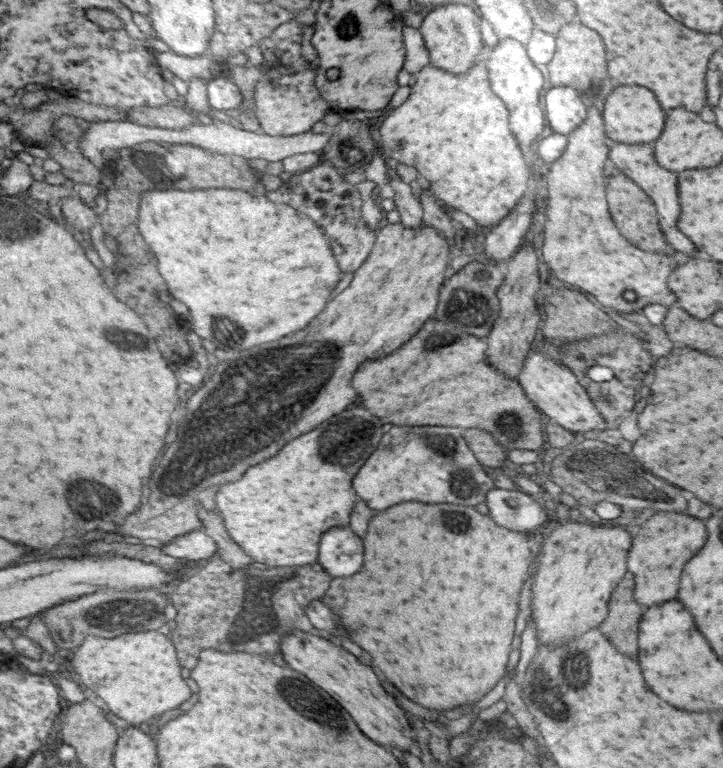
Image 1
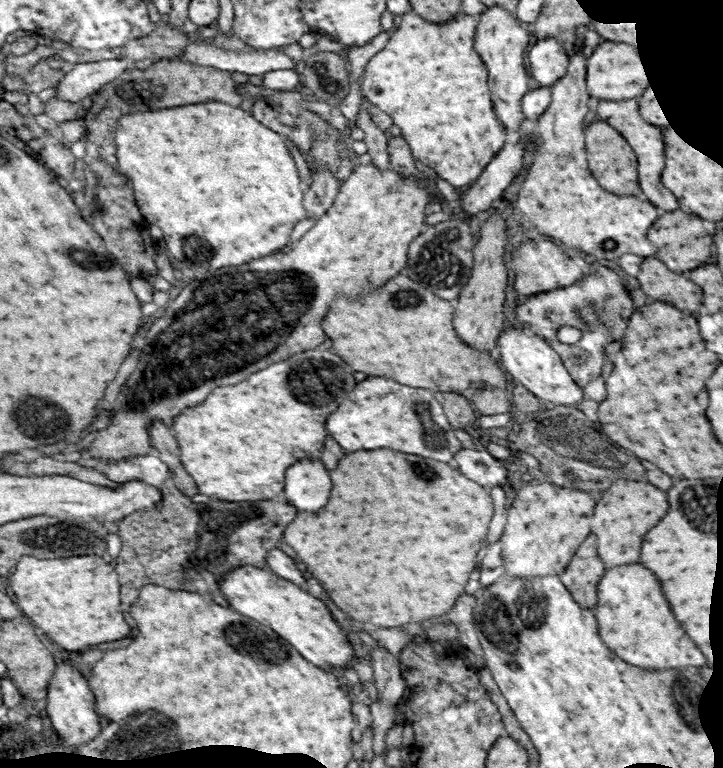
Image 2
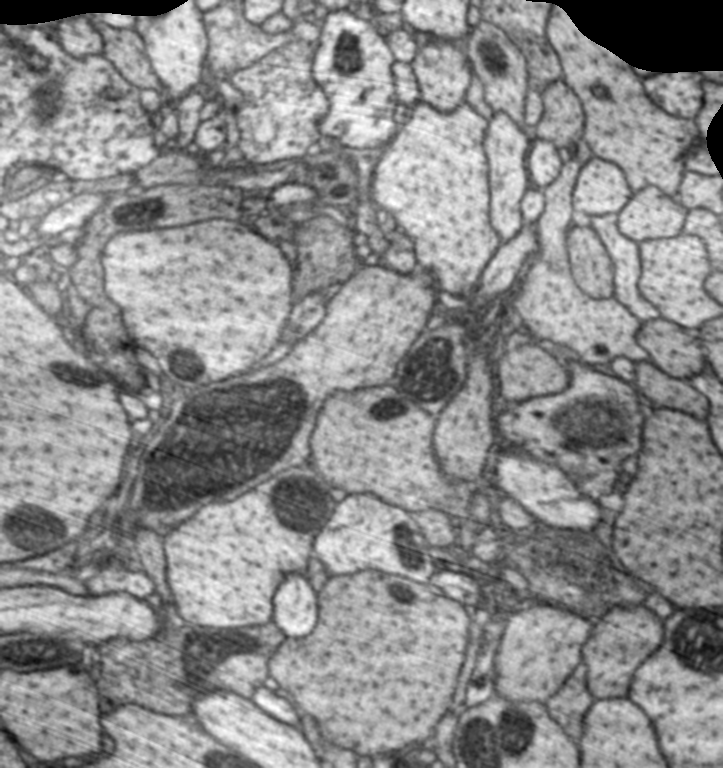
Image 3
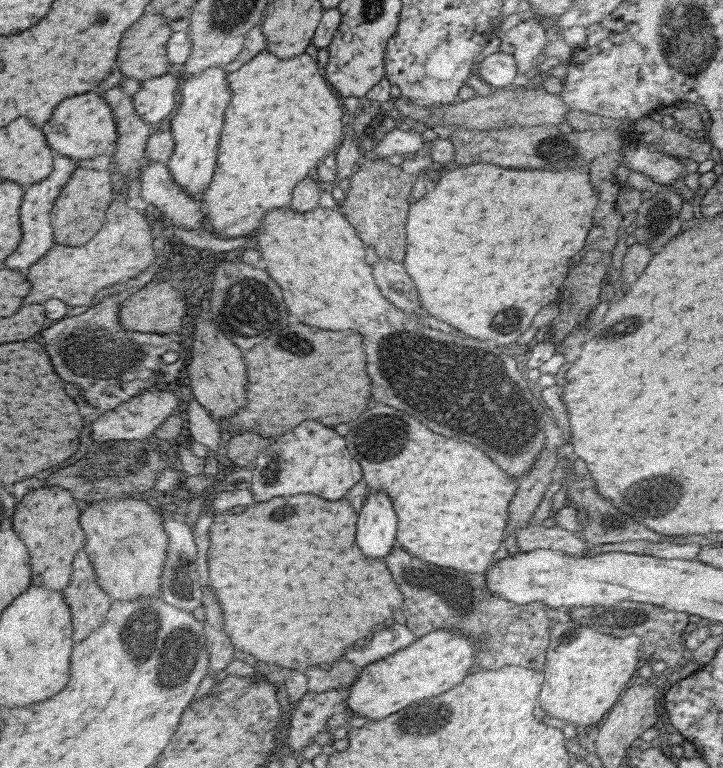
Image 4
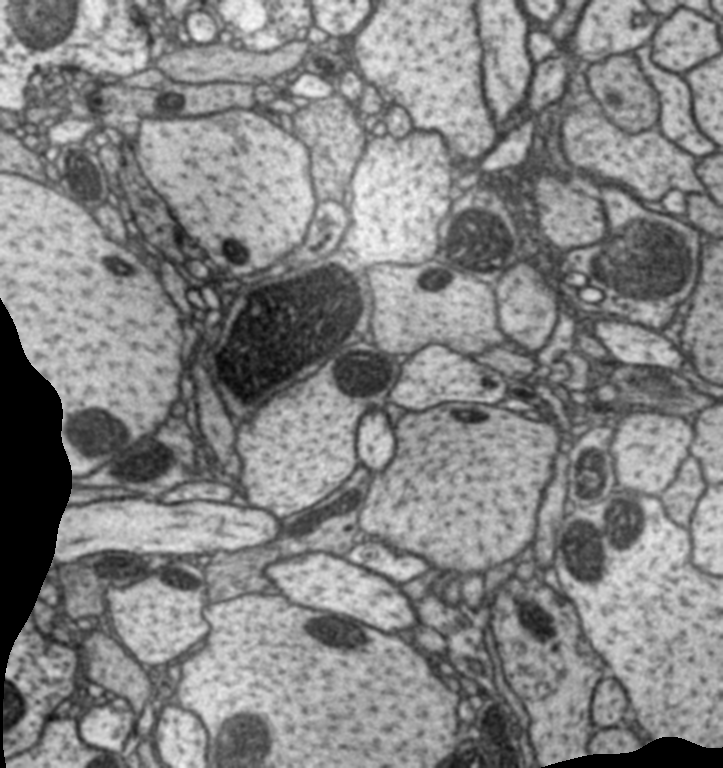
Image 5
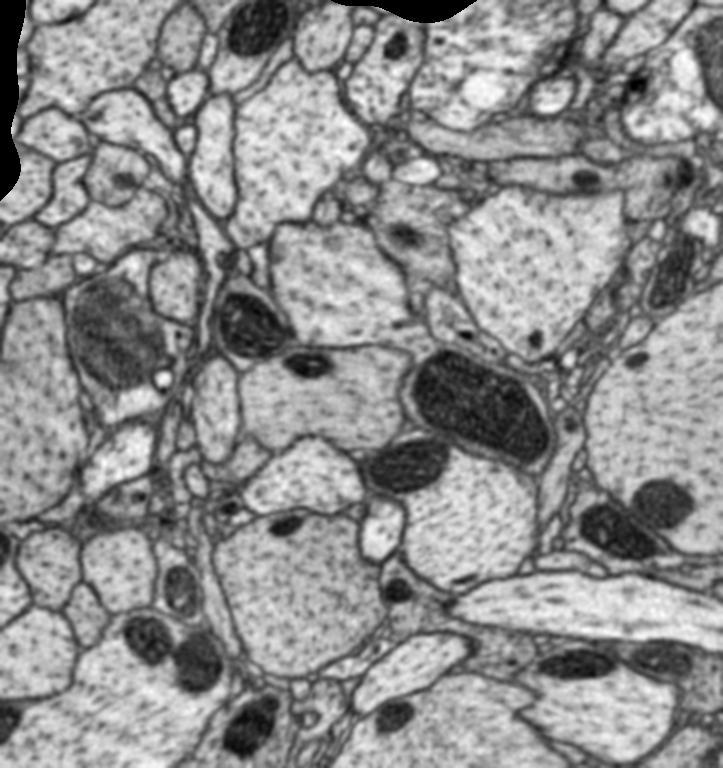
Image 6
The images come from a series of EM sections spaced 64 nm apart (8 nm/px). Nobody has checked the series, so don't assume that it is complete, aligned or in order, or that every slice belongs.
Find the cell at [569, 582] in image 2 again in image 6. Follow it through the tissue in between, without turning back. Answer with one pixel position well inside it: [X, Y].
[88, 620]

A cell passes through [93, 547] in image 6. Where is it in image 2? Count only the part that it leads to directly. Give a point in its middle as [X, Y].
[545, 523]

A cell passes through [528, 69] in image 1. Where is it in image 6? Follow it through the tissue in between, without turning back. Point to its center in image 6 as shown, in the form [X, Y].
[210, 168]

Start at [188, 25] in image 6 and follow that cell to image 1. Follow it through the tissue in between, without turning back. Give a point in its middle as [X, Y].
[580, 62]

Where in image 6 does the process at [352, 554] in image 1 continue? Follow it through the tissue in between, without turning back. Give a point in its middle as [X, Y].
[382, 526]

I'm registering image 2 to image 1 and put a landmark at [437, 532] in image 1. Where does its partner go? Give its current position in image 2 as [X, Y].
[407, 480]

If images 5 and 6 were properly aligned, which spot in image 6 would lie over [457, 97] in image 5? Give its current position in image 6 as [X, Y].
[257, 195]

